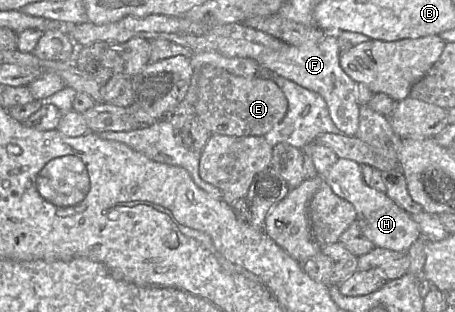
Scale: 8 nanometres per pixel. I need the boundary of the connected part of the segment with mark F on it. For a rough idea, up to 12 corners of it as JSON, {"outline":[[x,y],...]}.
{"outline":[[335,33],[283,44],[255,61],[318,93],[334,125],[356,136],[354,82]]}

